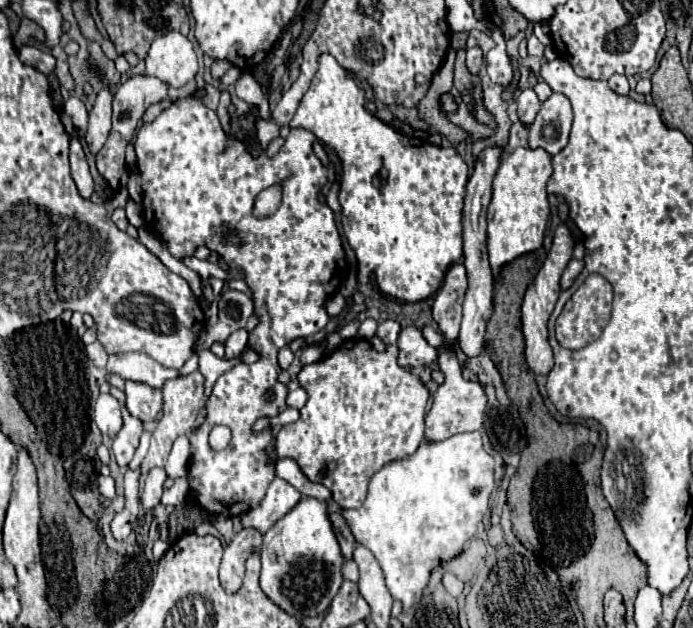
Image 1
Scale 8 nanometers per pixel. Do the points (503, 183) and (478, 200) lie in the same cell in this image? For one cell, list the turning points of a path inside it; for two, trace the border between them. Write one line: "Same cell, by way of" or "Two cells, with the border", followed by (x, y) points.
Two cells, with the border (494, 278), (487, 258), (486, 215), (492, 196), (492, 183), (500, 166), (501, 158)

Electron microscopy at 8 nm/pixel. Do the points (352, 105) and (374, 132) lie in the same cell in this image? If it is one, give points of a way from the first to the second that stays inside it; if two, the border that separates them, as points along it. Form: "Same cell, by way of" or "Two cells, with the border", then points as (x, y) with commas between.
Same cell, by way of (361, 113)

